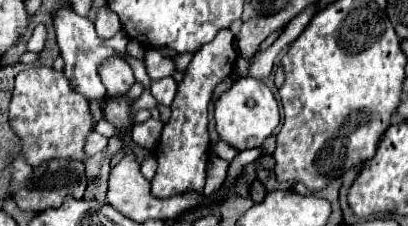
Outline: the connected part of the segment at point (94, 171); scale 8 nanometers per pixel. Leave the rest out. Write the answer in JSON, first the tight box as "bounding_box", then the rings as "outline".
{"bounding_box":[84,139,122,203],"outline":[[[110,139],[106,151],[100,151],[96,153],[92,159],[88,159],[84,165],[86,165],[86,179],[88,179],[88,185],[86,185],[86,193],[84,193],[84,199],[96,199],[100,203],[106,201],[106,191],[108,191],[108,177],[110,177],[110,161],[112,157],[122,151],[122,141],[120,139]]]}

